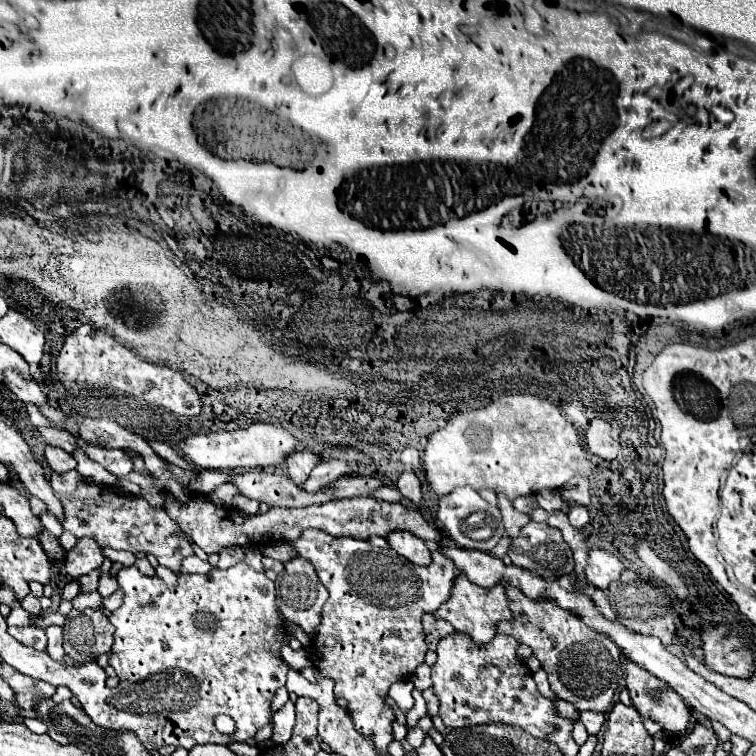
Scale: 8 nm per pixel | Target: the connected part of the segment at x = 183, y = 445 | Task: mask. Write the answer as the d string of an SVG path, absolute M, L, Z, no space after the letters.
M254 423L244 431L234 433L198 433L188 435L182 441L178 441L178 451L188 457L198 469L220 469L230 473L240 473L240 469L250 467L268 467L278 465L286 459L290 451L296 447L296 437L284 431L282 427L274 427L268 423Z

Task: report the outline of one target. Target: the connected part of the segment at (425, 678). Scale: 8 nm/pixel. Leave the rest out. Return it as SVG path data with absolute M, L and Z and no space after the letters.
M426 663L416 667L416 671L412 675L412 683L414 683L414 687L418 691L424 691L424 689L428 689L432 685L432 681L430 681L430 667Z

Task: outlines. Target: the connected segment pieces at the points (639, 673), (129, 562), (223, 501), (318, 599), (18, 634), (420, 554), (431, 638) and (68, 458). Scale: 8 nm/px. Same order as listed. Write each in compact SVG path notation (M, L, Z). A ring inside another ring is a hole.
M628 663L626 667L626 687L642 717L656 721L668 733L686 733L690 709L672 687L656 679L656 675L636 667L636 663Z
M105 547L103 549L104 555L112 562L119 562L126 567L134 565L137 560L136 556L128 551L116 551L110 547Z
M226 483L208 494L209 499L219 507L230 507L233 497L240 492L233 485Z
M296 557L296 559L290 559L290 561L284 563L284 571L276 579L276 595L278 595L276 597L278 607L280 607L280 611L284 613L284 617L288 621L294 621L306 633L314 633L316 631L316 627L320 625L322 605L328 599L328 591L322 587L314 567L306 559Z
M8 627L8 633L20 641L26 647L32 647L36 651L44 651L46 647L46 635L44 629L38 627Z
M394 531L394 533L390 533L386 539L388 539L388 545L390 545L398 555L406 557L410 563L414 563L414 565L430 565L430 559L432 559L430 549L428 549L428 545L426 545L422 539L418 539L416 535L412 535L412 533L402 533L402 531Z
M424 615L422 617L422 625L424 625L424 633L426 633L426 643L428 647L434 651L438 641L442 637L446 637L448 633L454 631L454 627L448 623L448 621L442 621L442 619L436 619L434 615Z
M46 447L44 457L46 457L48 465L52 467L52 471L56 471L56 473L66 473L70 469L76 469L76 459L72 455L68 455L64 449Z

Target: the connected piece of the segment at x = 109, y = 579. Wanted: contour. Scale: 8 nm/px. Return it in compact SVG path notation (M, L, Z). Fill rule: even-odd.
M104 573L104 575L100 577L100 585L98 585L98 593L100 593L100 597L102 597L102 599L106 599L106 597L110 597L116 589L118 589L116 579L114 579L112 575Z

